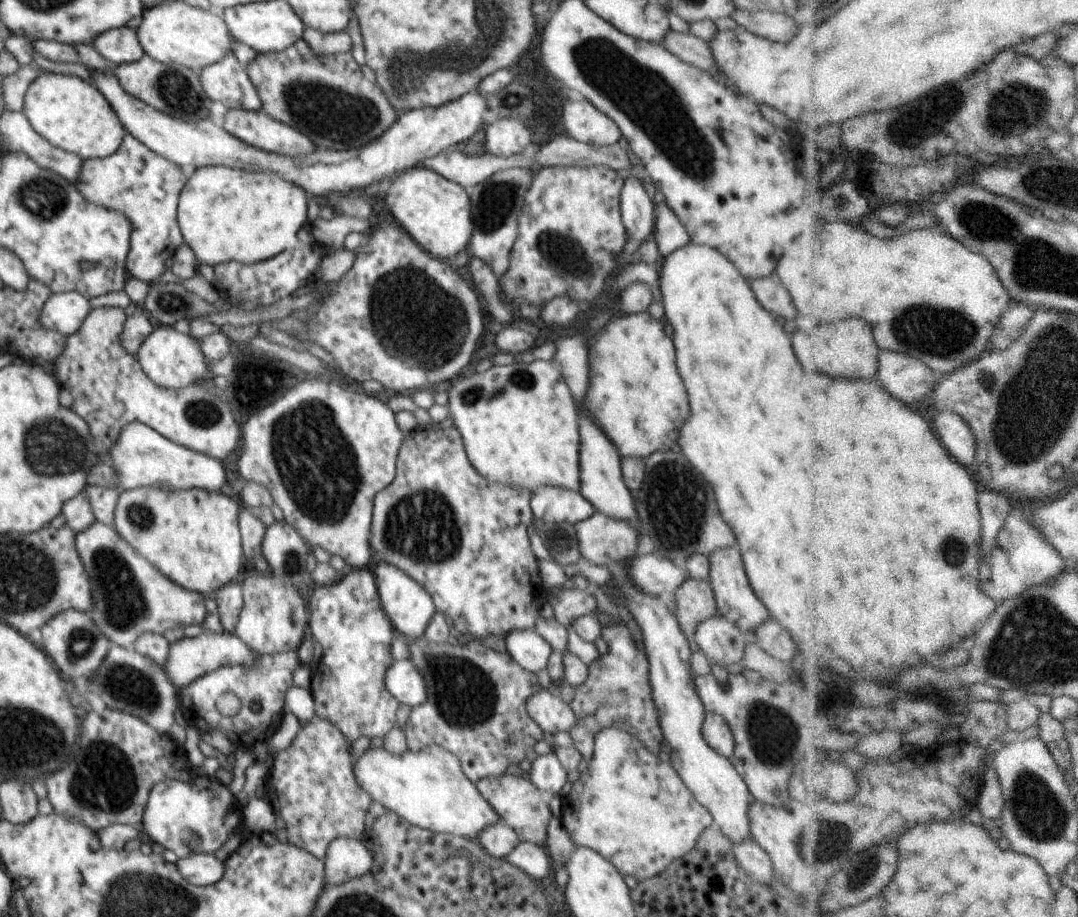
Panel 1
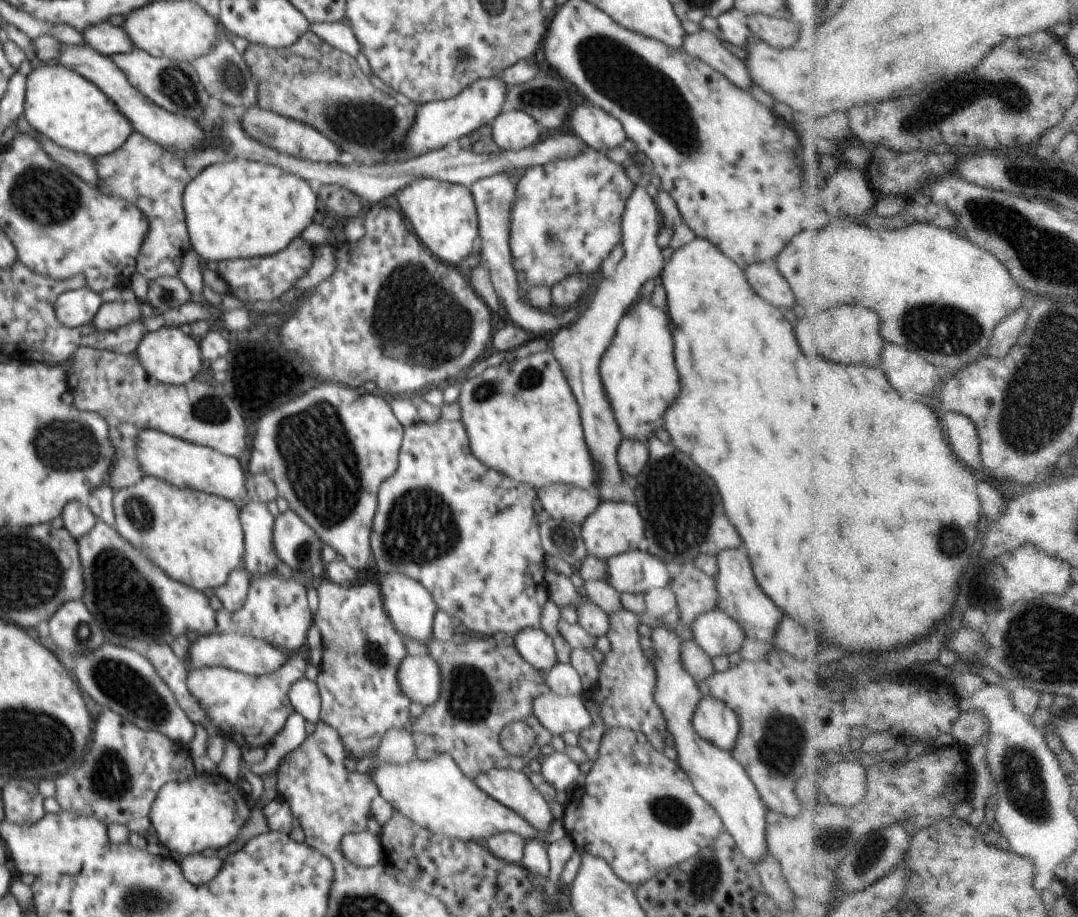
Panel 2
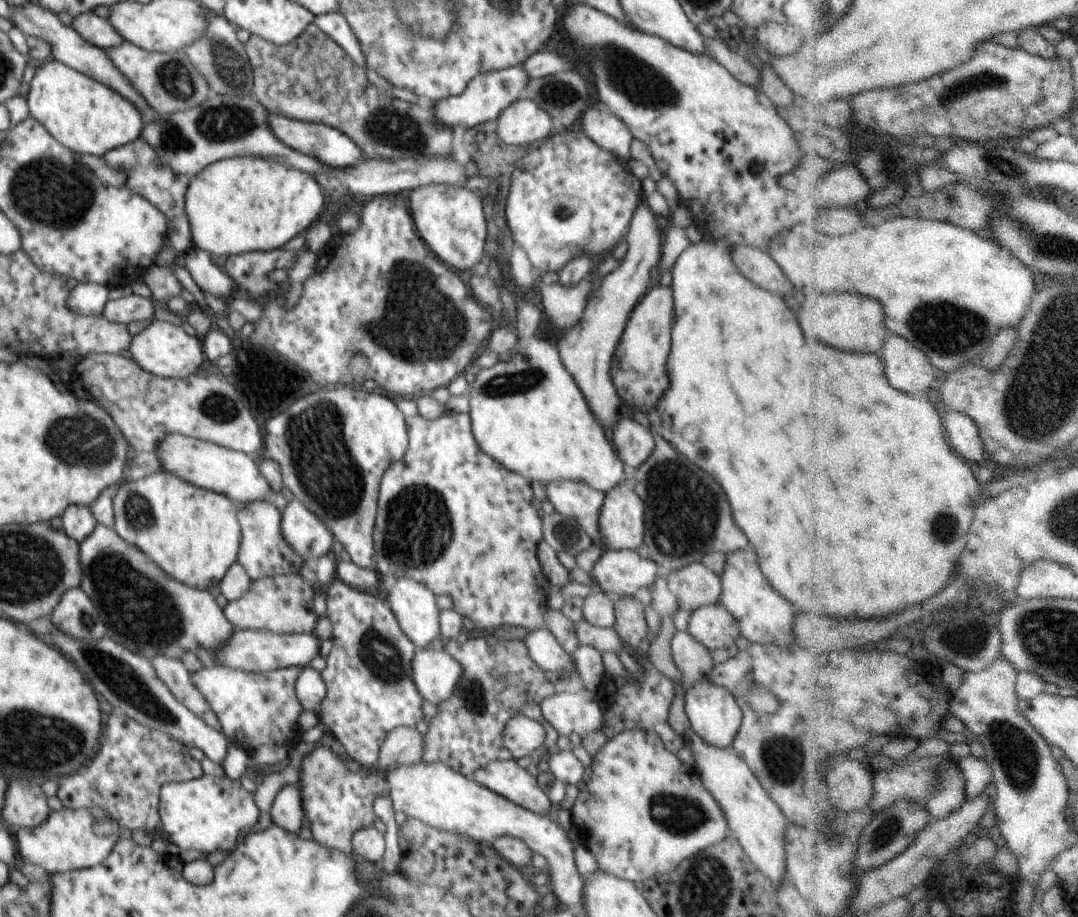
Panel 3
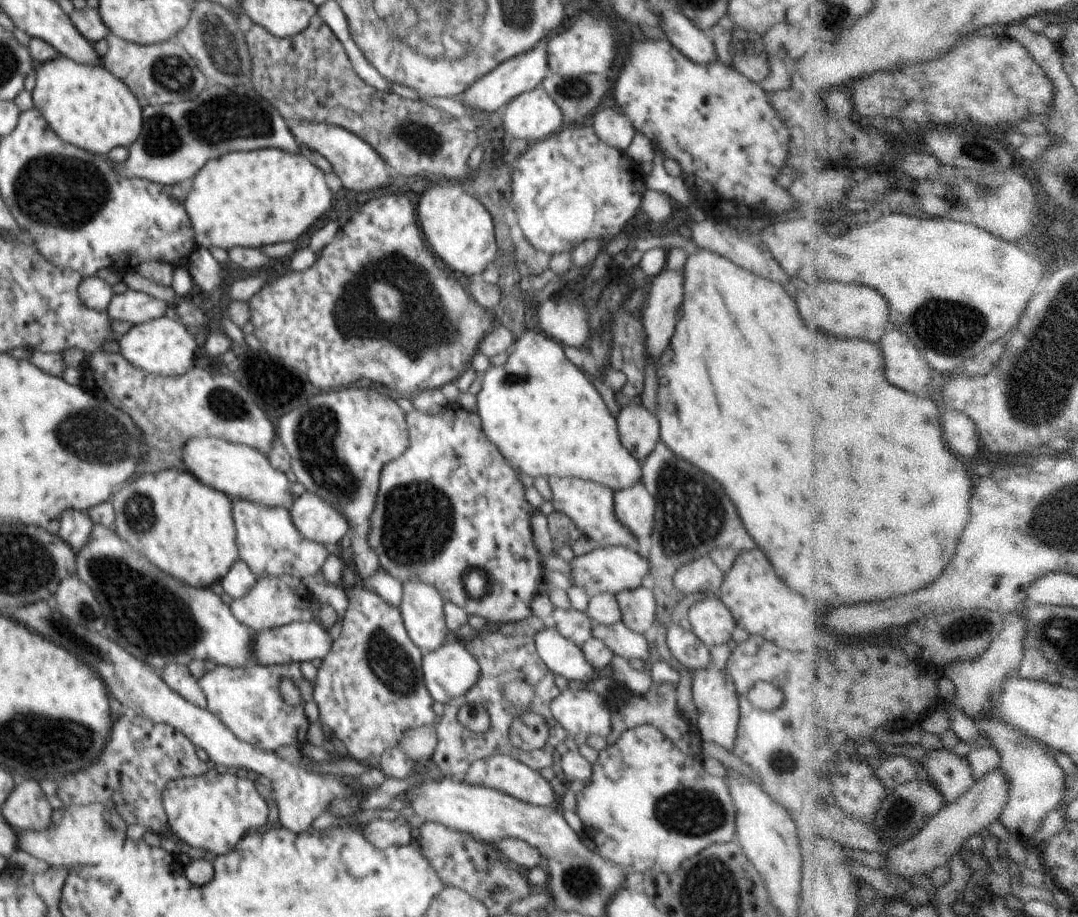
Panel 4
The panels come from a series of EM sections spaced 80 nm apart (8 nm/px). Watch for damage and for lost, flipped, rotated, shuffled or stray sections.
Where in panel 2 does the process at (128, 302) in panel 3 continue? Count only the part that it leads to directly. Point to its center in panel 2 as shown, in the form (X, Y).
(111, 316)

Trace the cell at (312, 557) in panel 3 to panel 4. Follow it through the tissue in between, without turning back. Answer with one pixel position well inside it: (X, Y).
(318, 521)

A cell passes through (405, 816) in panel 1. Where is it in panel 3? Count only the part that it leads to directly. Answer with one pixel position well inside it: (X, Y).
(435, 793)

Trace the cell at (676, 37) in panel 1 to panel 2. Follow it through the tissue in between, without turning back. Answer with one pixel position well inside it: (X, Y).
(705, 46)

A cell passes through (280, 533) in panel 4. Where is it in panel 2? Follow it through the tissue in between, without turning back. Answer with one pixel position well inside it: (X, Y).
(259, 558)

